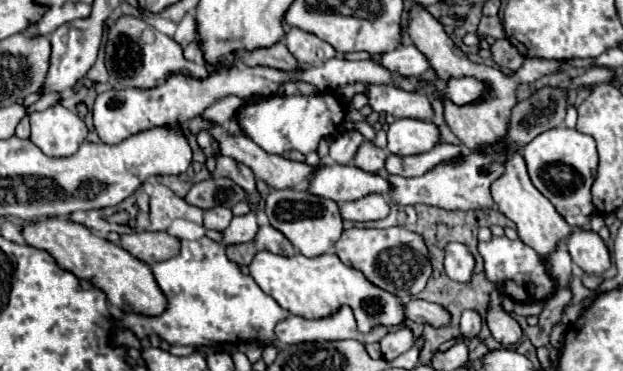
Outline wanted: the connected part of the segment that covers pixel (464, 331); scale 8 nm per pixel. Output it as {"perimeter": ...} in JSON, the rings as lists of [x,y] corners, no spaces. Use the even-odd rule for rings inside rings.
{"perimeter":[[[464,310],[462,312],[462,320],[460,320],[460,334],[456,338],[452,338],[441,344],[440,352],[449,349],[452,344],[463,342],[465,338],[470,339],[480,334],[480,326],[482,326],[482,320],[480,320],[480,314],[476,310]]]}

